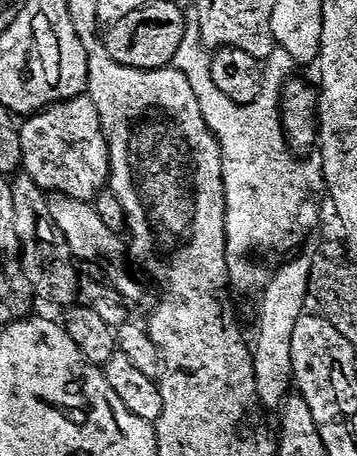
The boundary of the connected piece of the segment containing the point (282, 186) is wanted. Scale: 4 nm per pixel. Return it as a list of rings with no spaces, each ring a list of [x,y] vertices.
[[[188,30],[184,38],[180,38],[180,46],[176,48],[172,66],[188,78],[196,100],[200,102],[200,112],[208,130],[216,138],[222,151],[222,184],[225,186],[224,198],[226,199],[226,240],[225,262],[227,279],[231,285],[246,288],[263,287],[268,280],[268,272],[252,261],[252,250],[266,250],[272,254],[289,255],[296,247],[304,243],[306,235],[318,224],[318,191],[324,188],[322,179],[321,159],[301,160],[301,155],[296,154],[286,140],[283,132],[280,112],[277,107],[258,108],[232,102],[228,94],[220,94],[220,86],[212,82],[210,69],[211,53],[202,43],[197,31]]]

